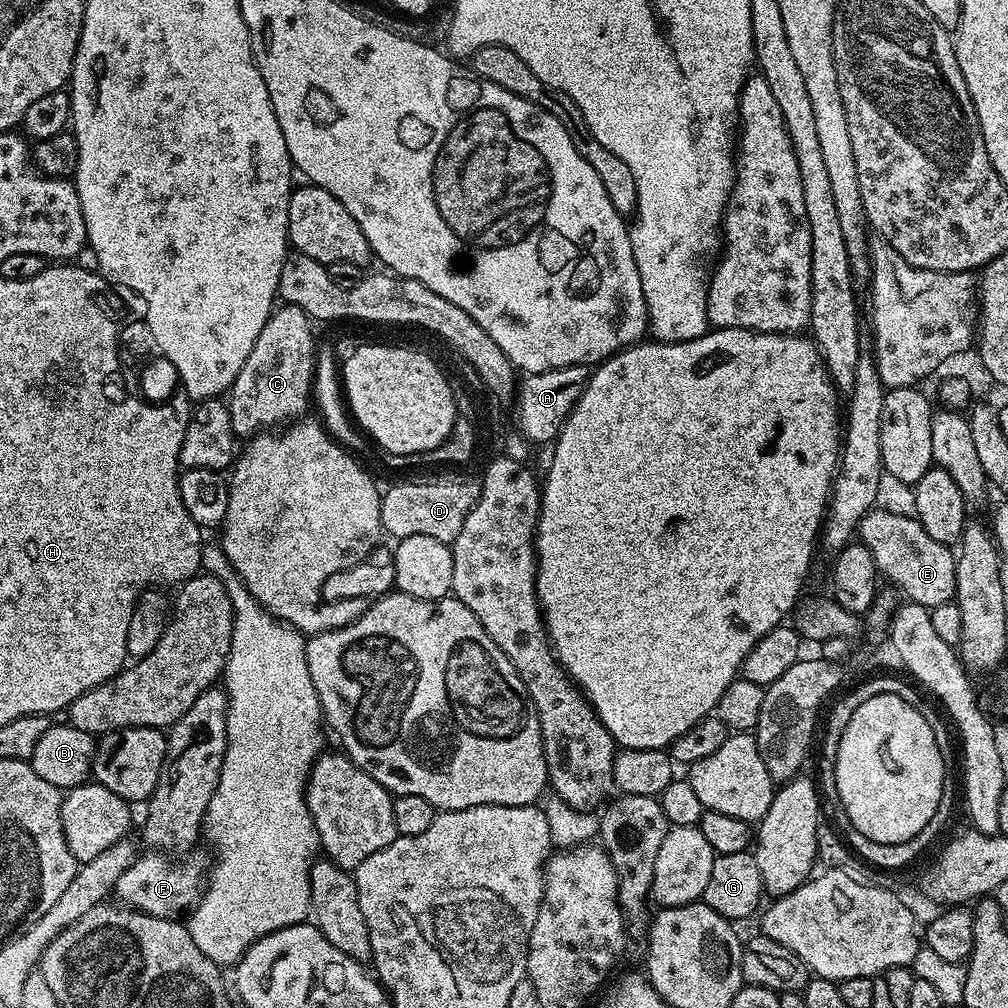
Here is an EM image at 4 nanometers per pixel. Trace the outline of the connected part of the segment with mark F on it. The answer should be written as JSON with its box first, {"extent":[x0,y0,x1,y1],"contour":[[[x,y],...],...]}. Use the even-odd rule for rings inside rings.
{"extent":[114,854,202,917],"contour":[[[164,854],[141,855],[131,868],[118,878],[114,896],[121,905],[135,908],[151,916],[179,917],[180,911],[191,909],[202,895],[200,872],[192,864],[175,864],[175,859]],[[120,899],[120,900],[119,900]]]}

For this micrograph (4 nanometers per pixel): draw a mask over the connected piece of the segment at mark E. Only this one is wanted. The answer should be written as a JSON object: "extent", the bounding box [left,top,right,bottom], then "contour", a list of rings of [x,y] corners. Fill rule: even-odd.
{"extent":[858,507,956,610],"contour":[[[880,507],[869,510],[858,527],[859,543],[870,550],[877,573],[881,577],[889,576],[893,580],[889,581],[903,595],[905,592],[913,604],[921,604],[931,610],[953,603],[956,595],[956,556],[953,549],[942,542],[934,542],[934,538],[922,530],[920,521],[911,515],[899,516]]]}

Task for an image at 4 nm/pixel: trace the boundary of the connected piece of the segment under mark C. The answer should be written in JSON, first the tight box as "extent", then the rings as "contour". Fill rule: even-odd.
{"extent":[226,304,318,438],"contour":[[[293,304],[277,307],[266,326],[262,326],[262,334],[258,334],[250,358],[246,358],[242,370],[238,370],[238,378],[234,378],[226,400],[237,437],[251,438],[265,430],[275,429],[272,428],[275,424],[287,425],[307,413],[304,411],[308,402],[310,406],[314,392],[318,345],[317,338],[312,337],[312,327],[313,321]]]}

